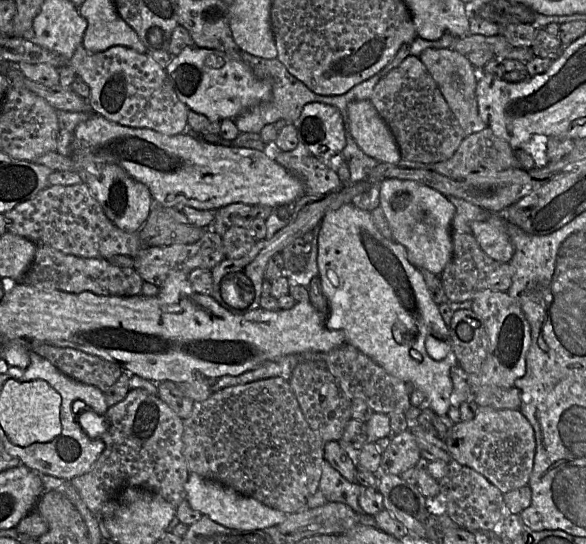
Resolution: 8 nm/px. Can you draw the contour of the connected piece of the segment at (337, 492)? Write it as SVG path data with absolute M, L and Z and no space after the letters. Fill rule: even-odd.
M327 461L322 464L319 491L327 502L346 504L359 514L366 514L359 505L359 496L366 487L357 482L350 482L335 470Z

